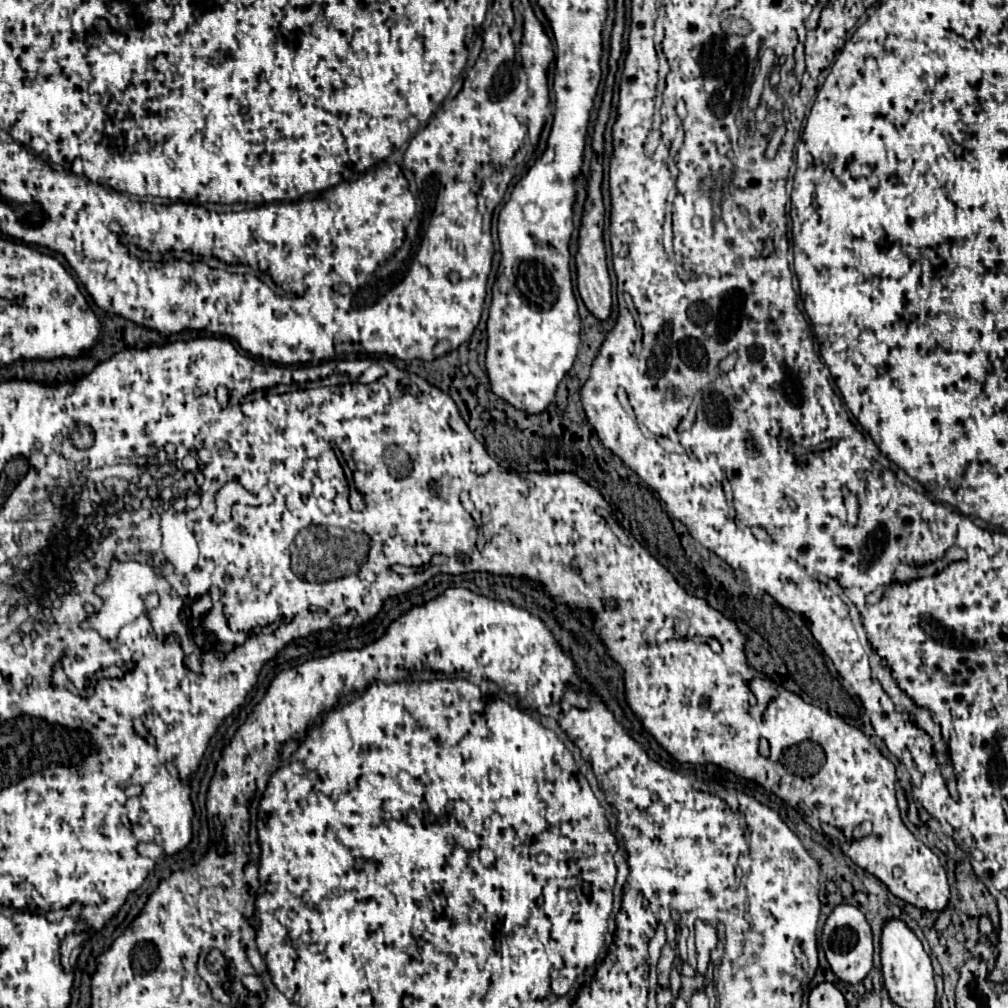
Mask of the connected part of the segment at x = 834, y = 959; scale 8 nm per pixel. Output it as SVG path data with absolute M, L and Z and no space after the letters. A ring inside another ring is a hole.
M840 904L832 910L832 914L826 918L824 930L822 930L822 948L826 954L826 960L832 968L832 972L848 984L858 984L866 978L866 974L872 968L872 930L864 918L864 914L850 906L850 904Z

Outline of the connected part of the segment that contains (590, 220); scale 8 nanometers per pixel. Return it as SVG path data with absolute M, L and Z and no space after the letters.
M595 159L591 165L590 182L588 182L588 196L582 212L582 222L580 222L580 232L578 232L578 252L576 252L576 284L580 298L584 300L586 308L598 318L606 320L610 314L612 306L612 286L610 286L610 276L606 268L606 250L602 242L602 228L604 228L604 204L602 204L602 192L600 184L603 179L603 166L600 159Z

